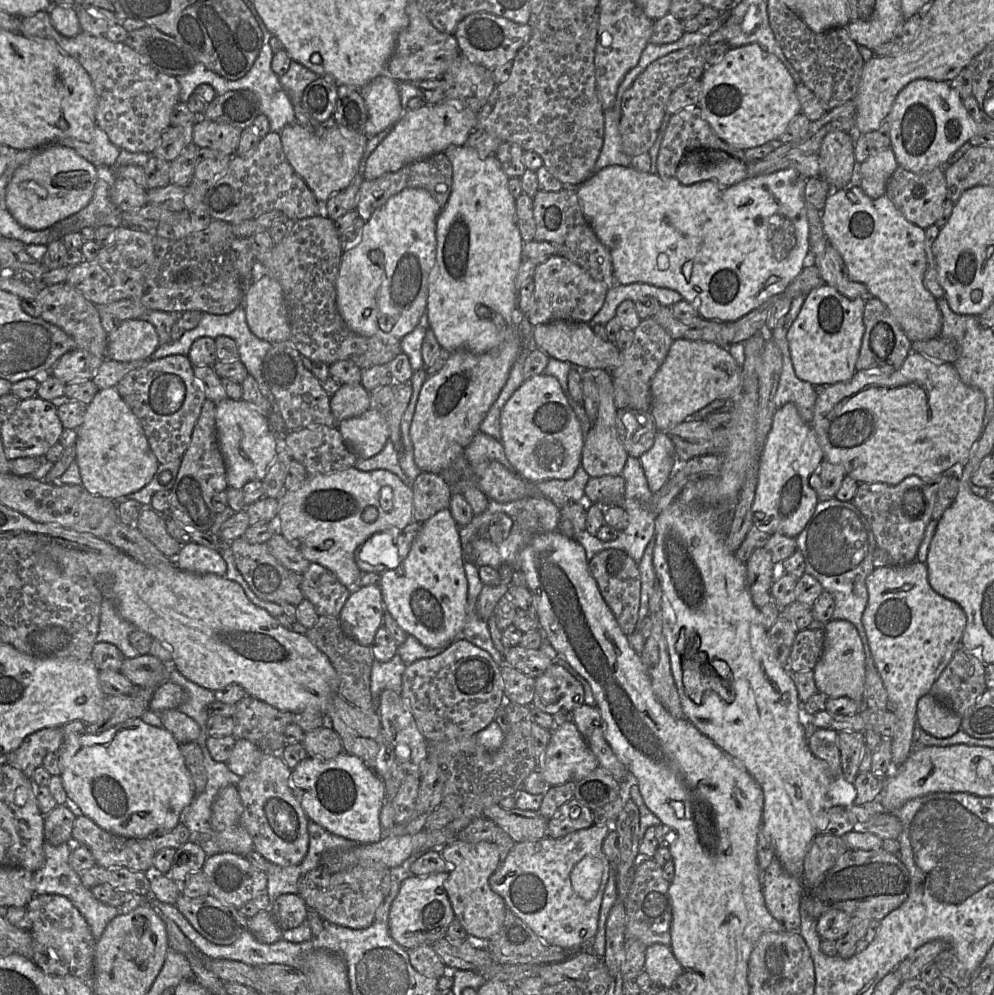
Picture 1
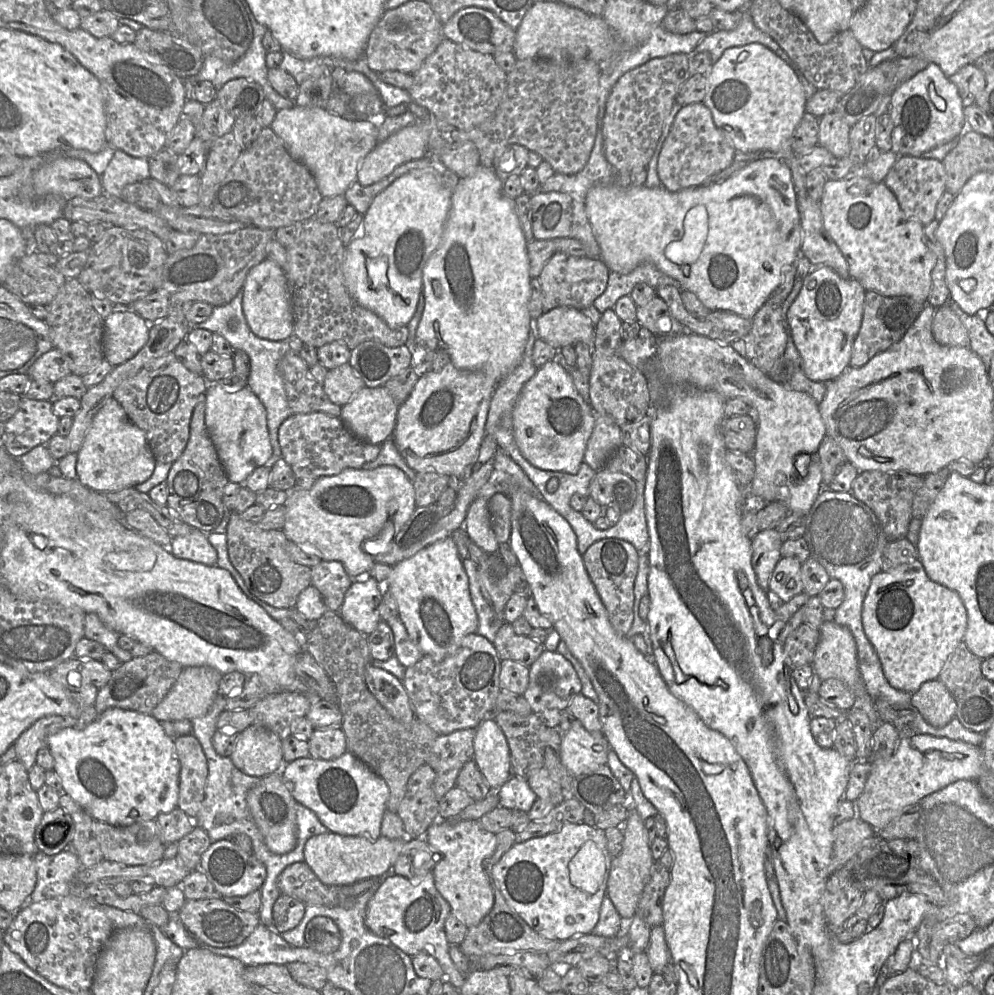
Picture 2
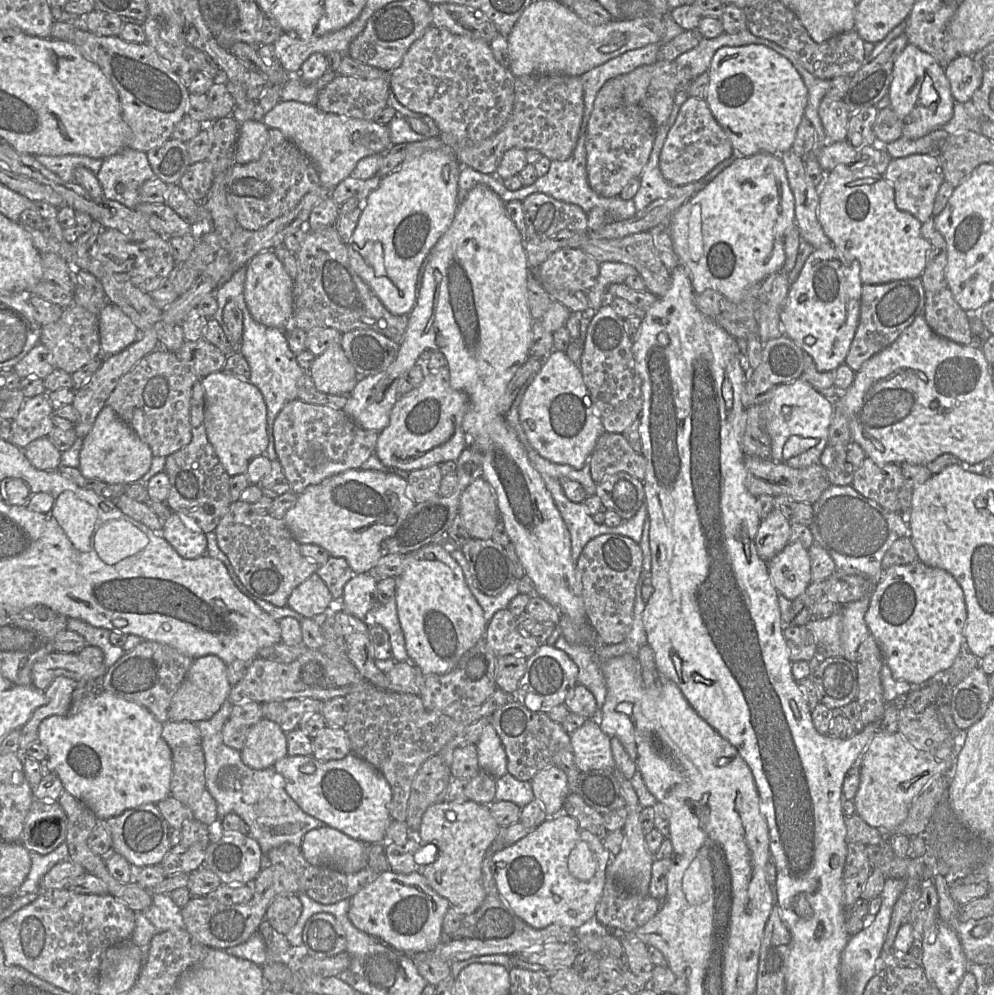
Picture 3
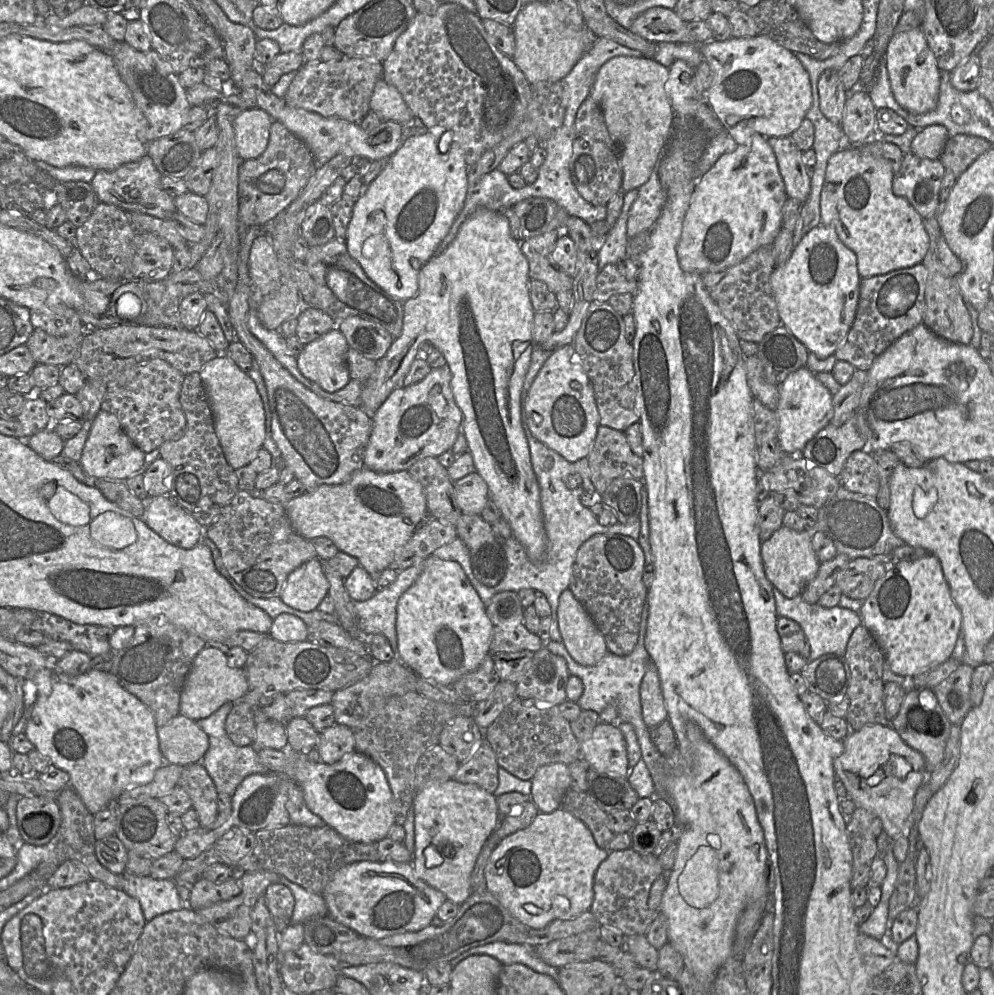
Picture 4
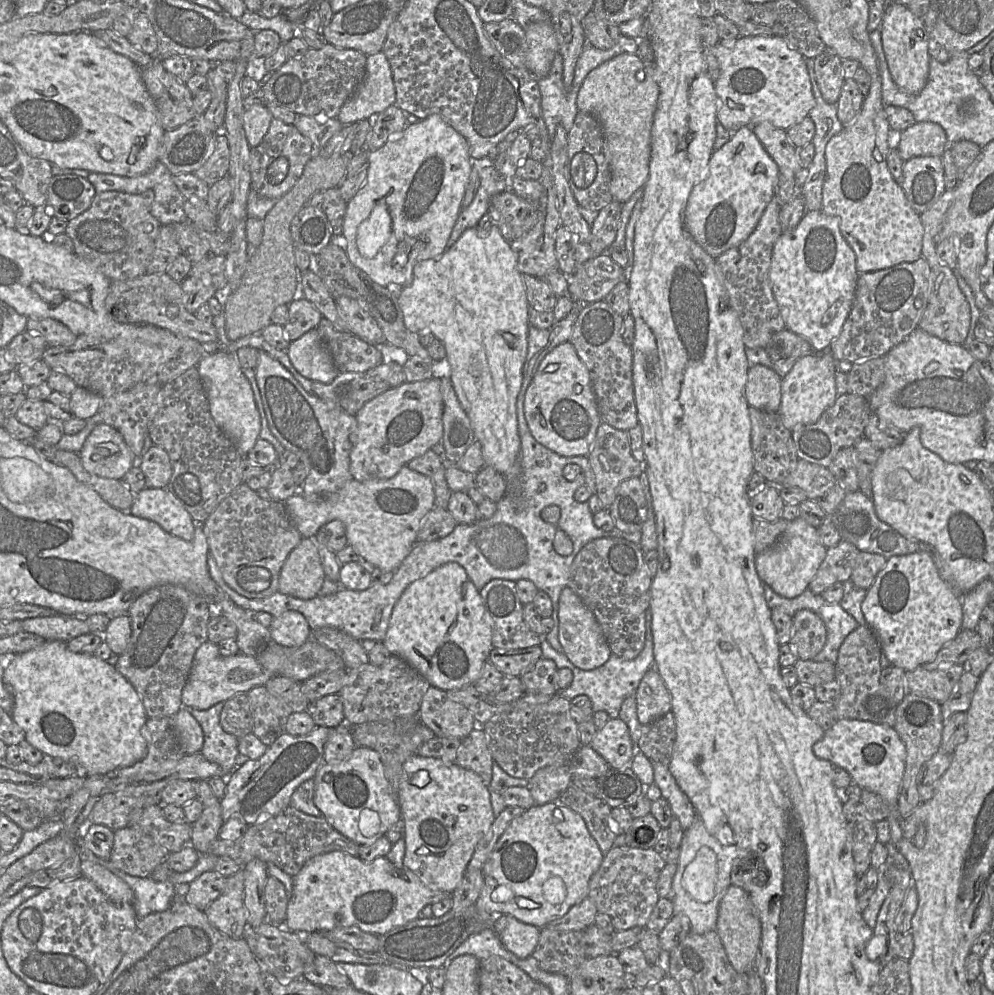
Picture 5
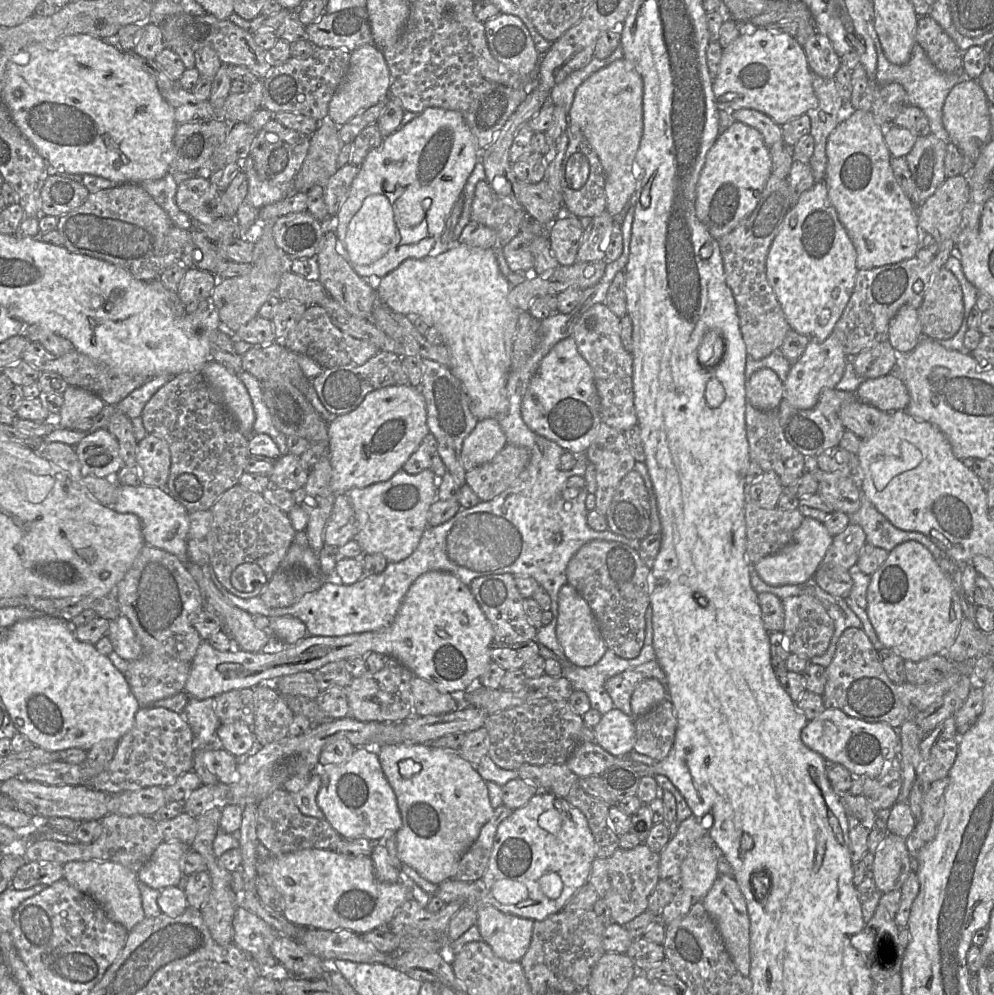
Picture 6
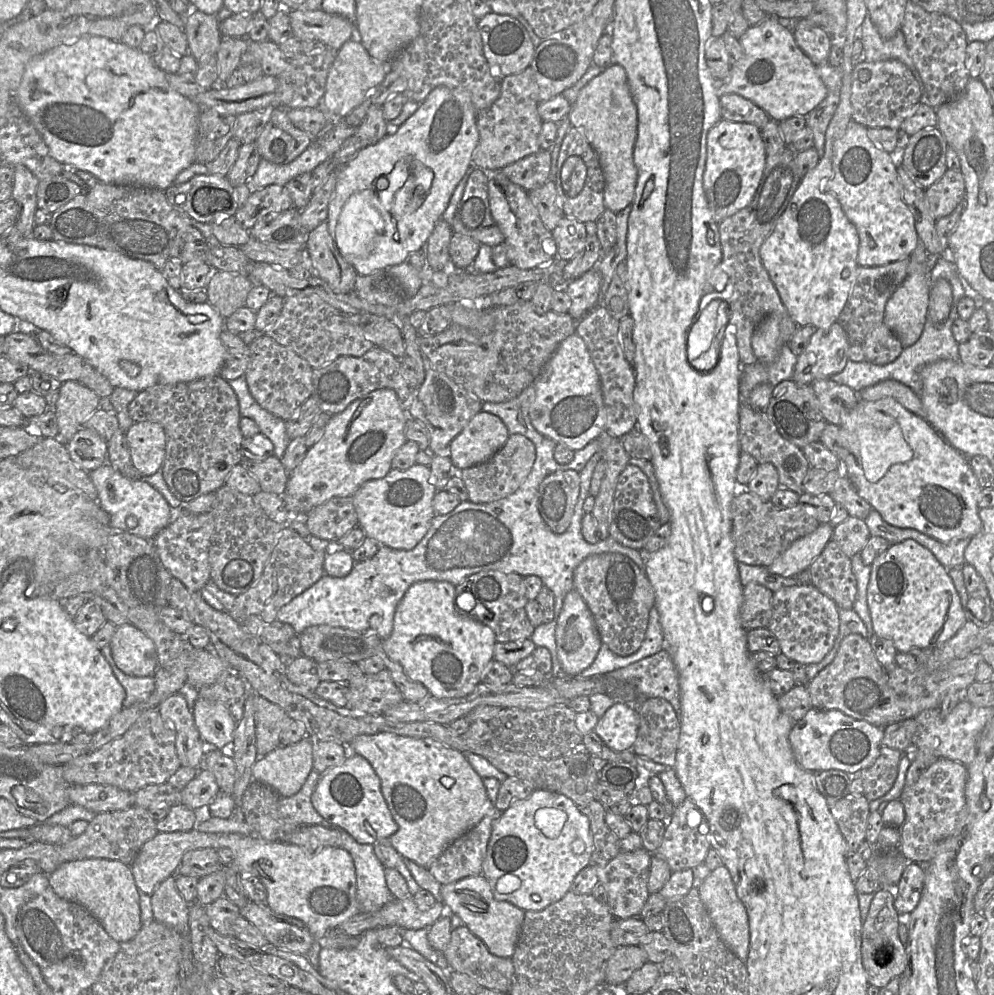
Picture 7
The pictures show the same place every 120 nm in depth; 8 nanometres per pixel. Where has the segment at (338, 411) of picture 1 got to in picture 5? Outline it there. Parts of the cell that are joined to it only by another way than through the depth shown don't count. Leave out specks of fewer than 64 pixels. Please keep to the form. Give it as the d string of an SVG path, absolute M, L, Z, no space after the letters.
M317 328L290 342L287 355L295 370L311 381L329 384L339 374Z

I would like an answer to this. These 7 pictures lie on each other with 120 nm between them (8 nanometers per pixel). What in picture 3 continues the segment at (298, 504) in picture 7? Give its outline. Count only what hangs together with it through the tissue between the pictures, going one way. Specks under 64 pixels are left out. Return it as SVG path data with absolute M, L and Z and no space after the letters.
M447 366L427 372L420 385L396 401L388 425L378 435L374 454L385 466L405 471L456 461L466 448L462 422L469 405L468 395L450 386Z

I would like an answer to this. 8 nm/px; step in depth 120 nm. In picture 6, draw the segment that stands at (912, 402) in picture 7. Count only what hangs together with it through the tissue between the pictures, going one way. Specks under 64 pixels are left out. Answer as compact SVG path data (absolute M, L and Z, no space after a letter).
M895 373L863 380L856 396L881 411L904 410L910 401L905 384Z

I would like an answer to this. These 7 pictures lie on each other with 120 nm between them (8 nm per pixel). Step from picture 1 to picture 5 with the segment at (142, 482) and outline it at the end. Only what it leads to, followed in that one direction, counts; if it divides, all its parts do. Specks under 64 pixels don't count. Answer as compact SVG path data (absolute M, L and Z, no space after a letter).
M100 423L86 439L79 457L83 468L101 478L121 480L133 467L135 455L123 436L112 426Z

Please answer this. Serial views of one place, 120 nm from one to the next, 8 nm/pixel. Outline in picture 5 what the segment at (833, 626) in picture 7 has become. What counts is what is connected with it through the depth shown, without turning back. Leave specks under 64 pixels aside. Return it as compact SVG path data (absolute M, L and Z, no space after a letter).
M803 609L792 617L790 645L802 660L812 660L824 647L827 631L822 619L813 611Z

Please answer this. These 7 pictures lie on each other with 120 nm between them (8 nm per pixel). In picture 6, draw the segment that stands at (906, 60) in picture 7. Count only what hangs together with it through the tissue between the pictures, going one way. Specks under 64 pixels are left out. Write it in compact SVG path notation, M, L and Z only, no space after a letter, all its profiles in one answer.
M868 21L866 25L867 32L872 38L877 52L877 75L876 75L877 83L881 86L888 85L891 83L900 84L906 91L908 104L920 108L926 115L929 122L928 132L932 133L946 144L951 143L949 134L943 125L942 120L943 105L948 94L956 84L969 80L971 78L968 77L965 72L963 72L963 74L955 74L955 73L947 74L940 71L930 61L925 51L918 43L915 43L913 45L911 58L908 61L908 63L904 65L892 64L891 62L888 61L883 52L873 22Z

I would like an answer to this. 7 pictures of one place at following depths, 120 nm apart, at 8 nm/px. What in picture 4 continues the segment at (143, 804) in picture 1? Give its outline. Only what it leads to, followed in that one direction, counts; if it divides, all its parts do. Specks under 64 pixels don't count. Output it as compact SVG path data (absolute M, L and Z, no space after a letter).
M42 669L30 681L37 687L37 697L26 723L25 735L41 755L48 758L57 768L69 774L70 787L80 796L91 814L95 815L110 803L117 802L117 799L124 790L150 783L154 778L156 770L165 763L169 763L160 750L158 726L153 712L138 697L123 688L110 672L90 669L81 675L70 676L64 673L56 673L53 669Z

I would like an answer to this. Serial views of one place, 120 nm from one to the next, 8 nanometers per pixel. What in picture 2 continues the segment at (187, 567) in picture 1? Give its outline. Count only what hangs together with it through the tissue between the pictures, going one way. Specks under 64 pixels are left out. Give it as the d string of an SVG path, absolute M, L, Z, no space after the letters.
M193 529L188 535L172 538L169 547L164 547L175 557L213 566L217 563L217 551L206 534Z

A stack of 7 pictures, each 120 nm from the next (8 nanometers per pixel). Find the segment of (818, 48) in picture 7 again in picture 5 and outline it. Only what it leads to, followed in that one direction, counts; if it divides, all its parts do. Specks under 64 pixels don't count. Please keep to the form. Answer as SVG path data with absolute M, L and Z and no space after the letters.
M826 48L814 58L814 72L823 99L837 104L845 80L842 59L833 49Z

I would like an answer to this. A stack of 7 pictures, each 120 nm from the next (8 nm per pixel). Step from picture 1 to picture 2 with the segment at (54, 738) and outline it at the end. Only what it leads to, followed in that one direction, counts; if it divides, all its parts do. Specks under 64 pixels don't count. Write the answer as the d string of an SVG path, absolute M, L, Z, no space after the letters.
M49 715L38 719L26 729L14 743L17 759L28 771L36 764L39 749L47 747L49 736L68 727L74 727L78 719L71 716Z

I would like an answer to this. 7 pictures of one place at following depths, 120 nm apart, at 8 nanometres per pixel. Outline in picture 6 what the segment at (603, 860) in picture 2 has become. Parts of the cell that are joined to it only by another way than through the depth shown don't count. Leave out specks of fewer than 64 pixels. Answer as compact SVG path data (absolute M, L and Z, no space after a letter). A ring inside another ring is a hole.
M537 792L524 806L513 810L511 815L499 824L488 867L481 878L480 899L473 905L463 905L451 918L447 928L450 940L456 940L476 924L479 906L492 905L503 913L534 921L544 920L562 911L568 900L589 881L595 859L595 839L582 811L551 792ZM550 809L556 809L562 815L562 827L556 834L545 831L538 824L539 816Z

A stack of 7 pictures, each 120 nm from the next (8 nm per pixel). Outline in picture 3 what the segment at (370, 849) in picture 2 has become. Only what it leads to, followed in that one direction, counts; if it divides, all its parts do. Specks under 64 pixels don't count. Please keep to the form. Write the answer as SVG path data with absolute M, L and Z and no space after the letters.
M329 826L310 830L301 843L302 854L310 864L329 866L343 873L356 873L367 866L367 847Z

